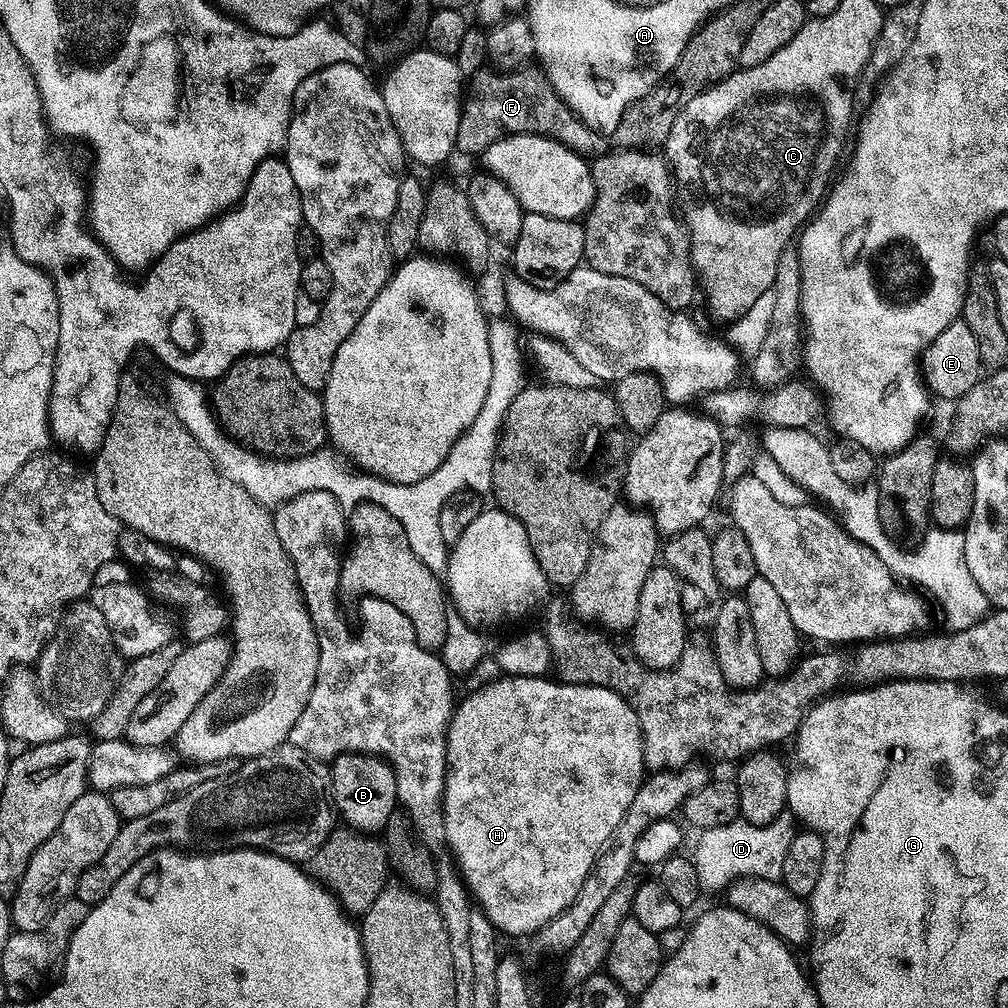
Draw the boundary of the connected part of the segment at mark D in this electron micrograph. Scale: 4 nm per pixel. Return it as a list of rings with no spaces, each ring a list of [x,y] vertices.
[[[787,810],[778,814],[769,825],[752,825],[739,819],[726,826],[703,829],[699,833],[700,841],[696,844],[694,855],[701,889],[708,891],[709,888],[716,892],[720,888],[721,891],[744,876],[780,880],[782,862],[786,862],[786,850],[790,850],[790,842],[797,831],[794,817]]]

